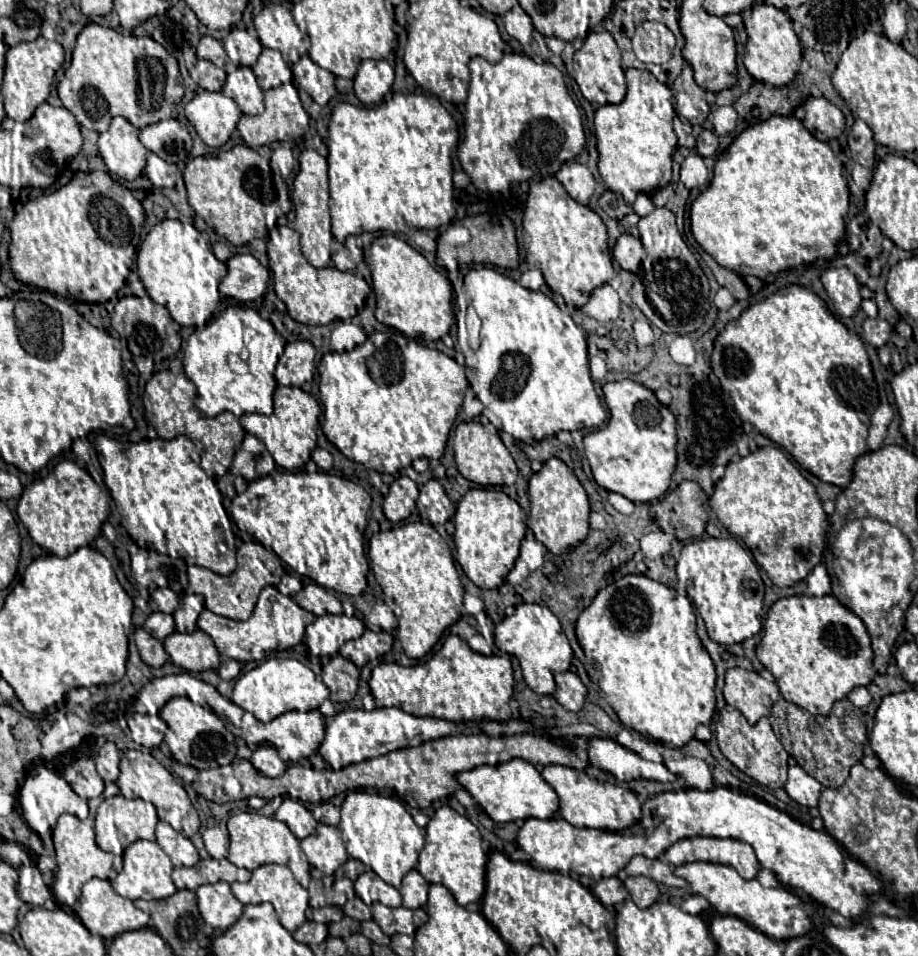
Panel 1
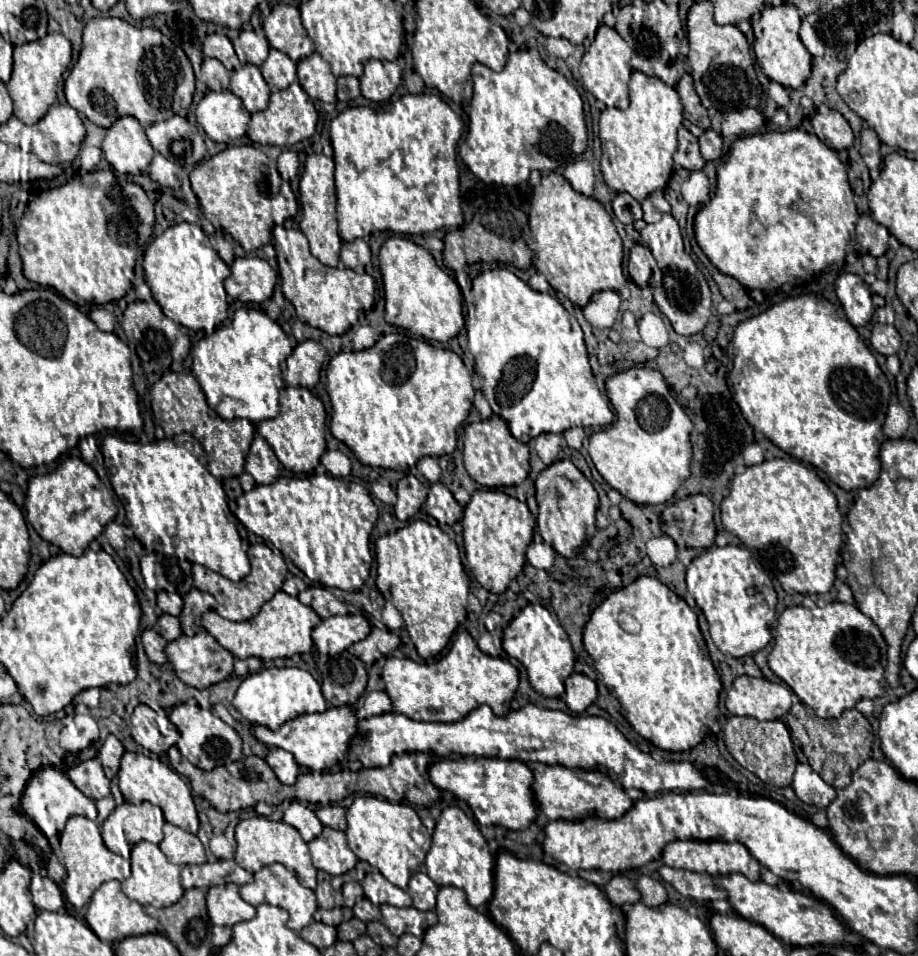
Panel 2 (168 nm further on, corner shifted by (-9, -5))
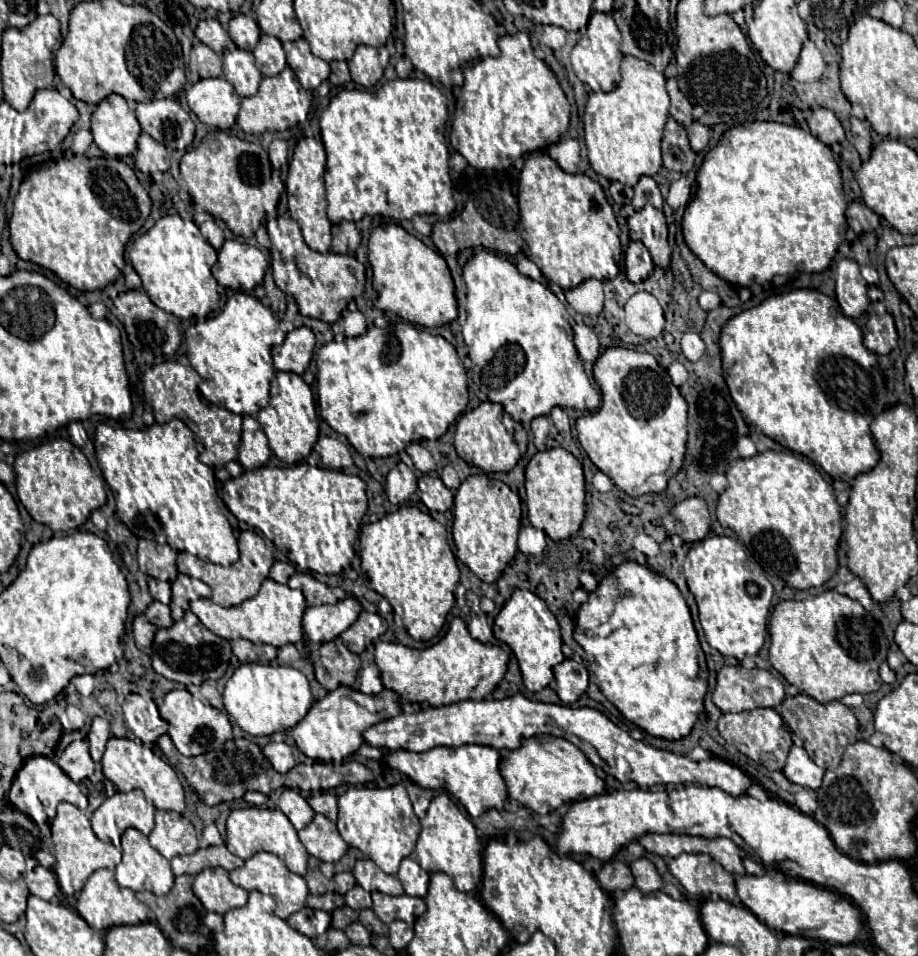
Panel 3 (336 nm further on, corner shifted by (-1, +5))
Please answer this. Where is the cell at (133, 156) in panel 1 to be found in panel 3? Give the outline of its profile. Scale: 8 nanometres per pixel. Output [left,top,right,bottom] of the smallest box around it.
[90,94,140,158]

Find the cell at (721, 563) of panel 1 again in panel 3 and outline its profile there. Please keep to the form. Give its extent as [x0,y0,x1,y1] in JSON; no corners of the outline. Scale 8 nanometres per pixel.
[684,536,774,660]

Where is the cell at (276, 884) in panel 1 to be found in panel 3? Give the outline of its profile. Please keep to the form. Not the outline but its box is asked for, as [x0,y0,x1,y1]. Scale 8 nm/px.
[230,852,308,918]

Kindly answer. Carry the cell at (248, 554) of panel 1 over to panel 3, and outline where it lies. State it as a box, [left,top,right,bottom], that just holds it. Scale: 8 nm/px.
[178,530,274,606]

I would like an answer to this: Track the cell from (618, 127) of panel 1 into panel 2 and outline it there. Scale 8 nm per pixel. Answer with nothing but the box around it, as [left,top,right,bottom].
[598,70,682,202]

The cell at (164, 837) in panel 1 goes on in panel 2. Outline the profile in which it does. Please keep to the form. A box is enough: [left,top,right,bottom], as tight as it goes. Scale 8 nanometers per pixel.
[158,822,206,866]

